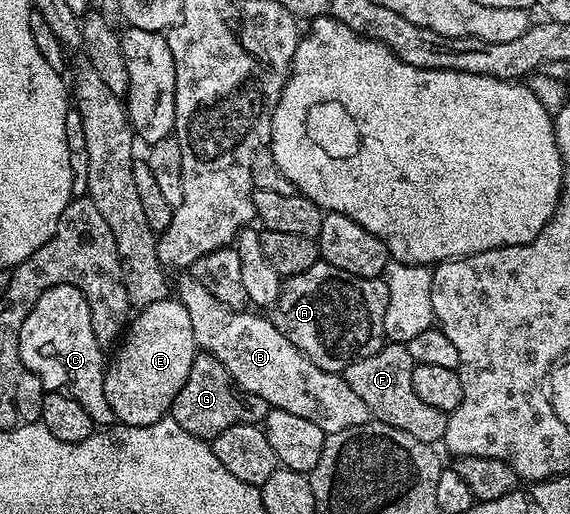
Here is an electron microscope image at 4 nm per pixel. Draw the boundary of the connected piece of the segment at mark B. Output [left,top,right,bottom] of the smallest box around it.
[176,276,371,434]

